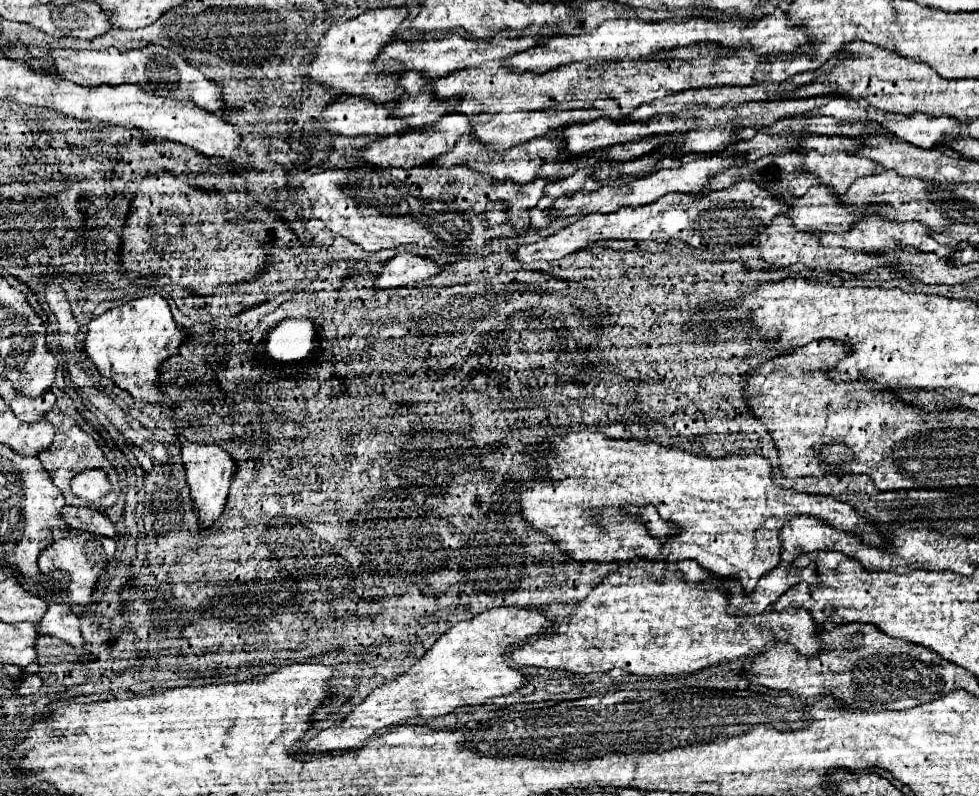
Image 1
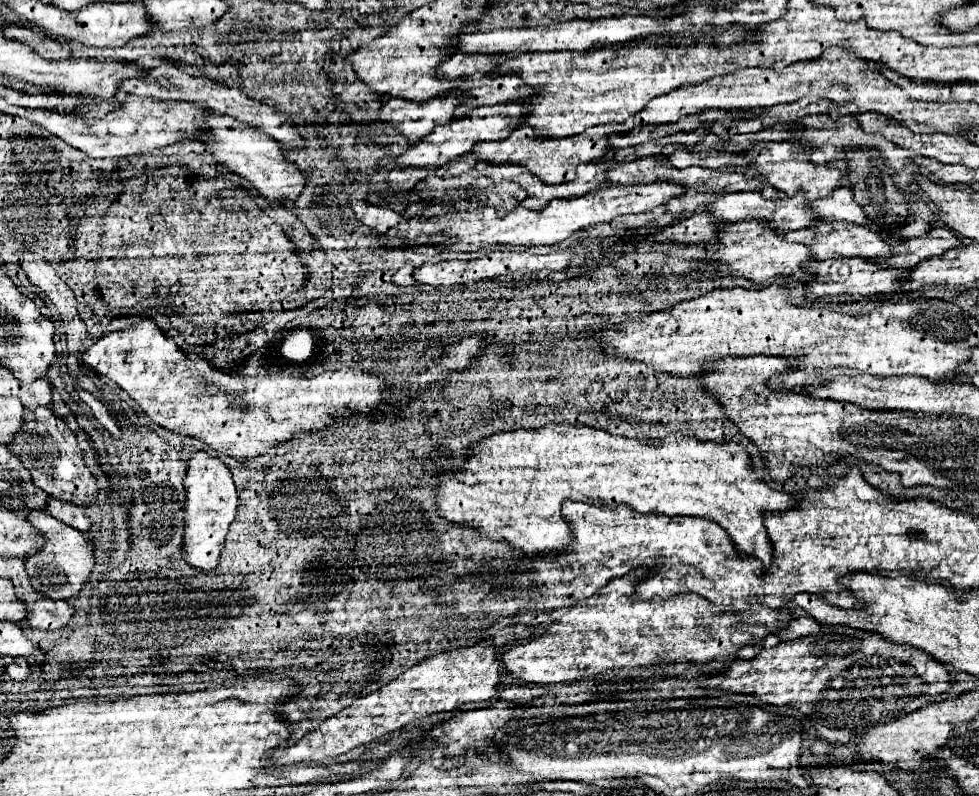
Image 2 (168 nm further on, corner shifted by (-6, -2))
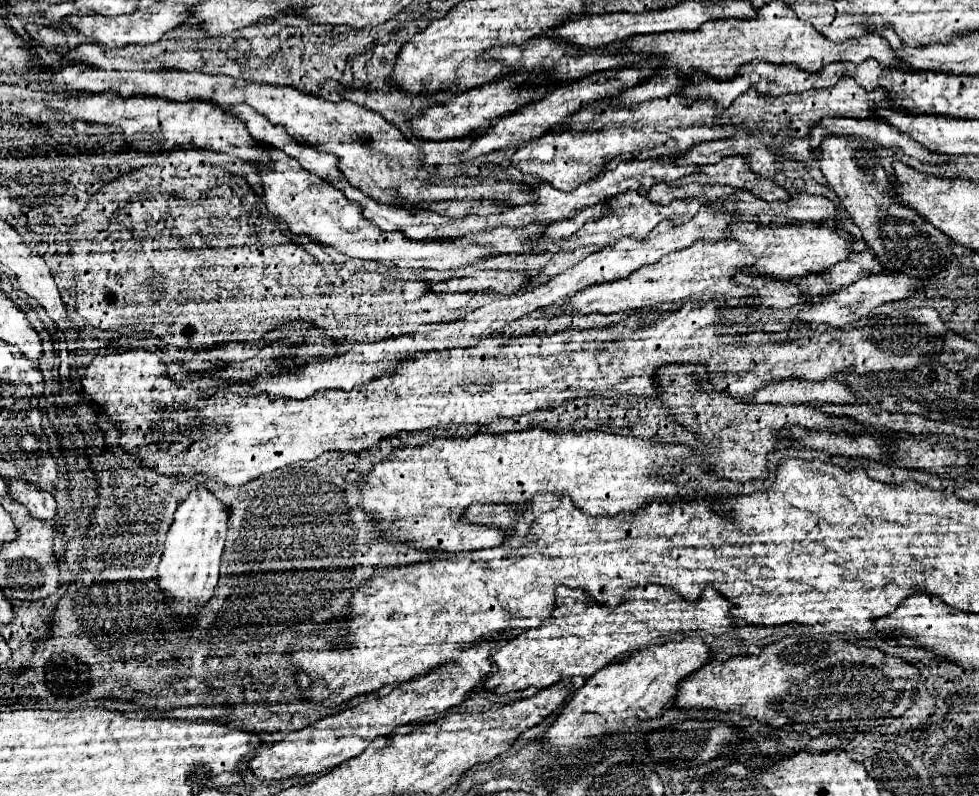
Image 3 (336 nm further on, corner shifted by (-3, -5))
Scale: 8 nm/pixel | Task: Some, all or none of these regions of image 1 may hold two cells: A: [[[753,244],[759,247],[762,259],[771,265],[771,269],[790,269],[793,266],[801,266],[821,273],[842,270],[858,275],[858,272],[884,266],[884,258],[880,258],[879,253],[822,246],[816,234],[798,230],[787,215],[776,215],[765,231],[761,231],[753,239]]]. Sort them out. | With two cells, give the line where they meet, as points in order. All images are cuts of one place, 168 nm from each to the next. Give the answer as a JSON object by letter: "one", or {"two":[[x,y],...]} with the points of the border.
{"A":"one"}

